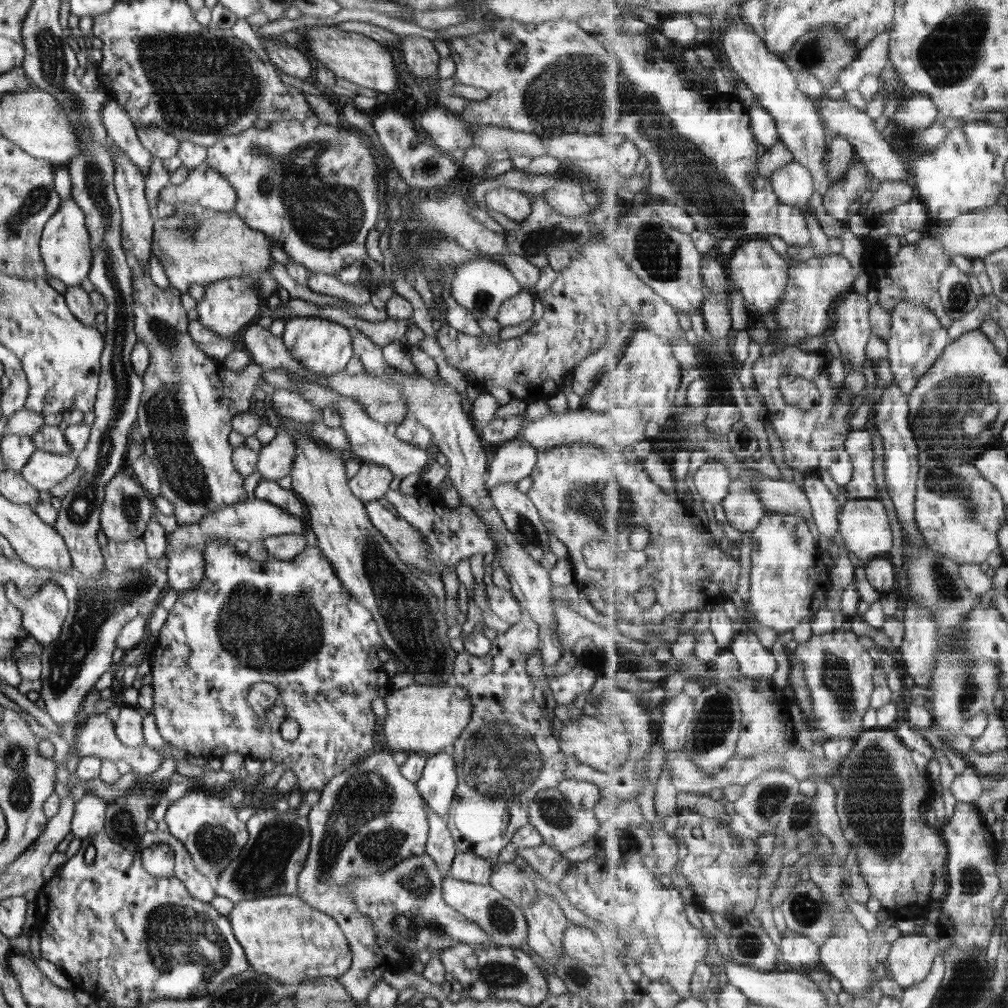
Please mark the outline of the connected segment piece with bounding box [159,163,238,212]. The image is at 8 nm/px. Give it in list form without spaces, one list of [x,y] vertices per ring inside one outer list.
[[[207,163],[189,172],[186,181],[179,186],[169,182],[159,196],[159,201],[170,205],[198,204],[217,212],[234,211],[238,202],[234,185]]]

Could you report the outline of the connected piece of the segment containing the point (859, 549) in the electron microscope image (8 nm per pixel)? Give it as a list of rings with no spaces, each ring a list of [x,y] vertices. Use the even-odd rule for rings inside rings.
[[[849,497],[842,508],[841,532],[849,549],[866,561],[889,556],[889,552],[894,550],[894,544],[896,544],[890,514],[888,514],[888,508],[881,498],[854,499]]]

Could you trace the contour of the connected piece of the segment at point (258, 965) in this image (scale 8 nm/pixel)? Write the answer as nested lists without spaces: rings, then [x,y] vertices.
[[[278,895],[235,903],[229,921],[249,966],[279,983],[301,984],[317,977],[338,978],[351,967],[352,951],[339,924],[297,895]]]

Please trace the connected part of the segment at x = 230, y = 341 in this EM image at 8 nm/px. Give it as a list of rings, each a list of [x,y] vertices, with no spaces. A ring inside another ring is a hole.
[[[200,321],[190,322],[188,330],[189,335],[196,341],[196,344],[199,344],[200,350],[218,362],[222,362],[226,355],[235,349],[236,340],[234,340],[234,337],[221,337]]]

